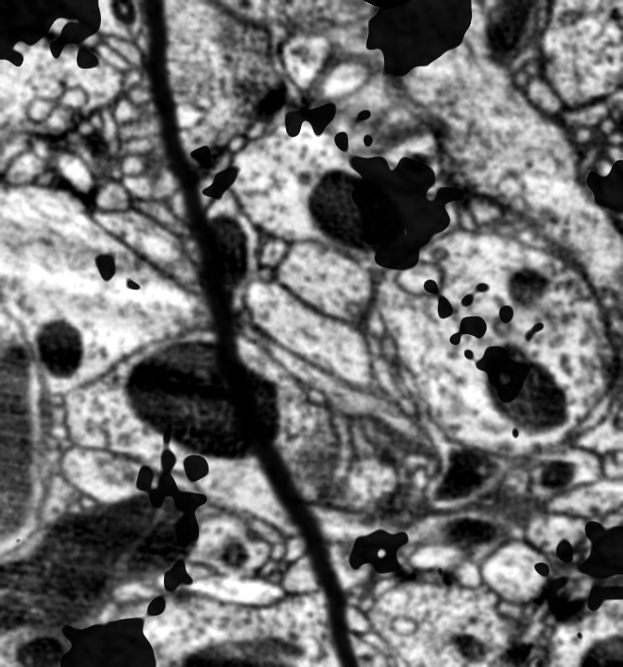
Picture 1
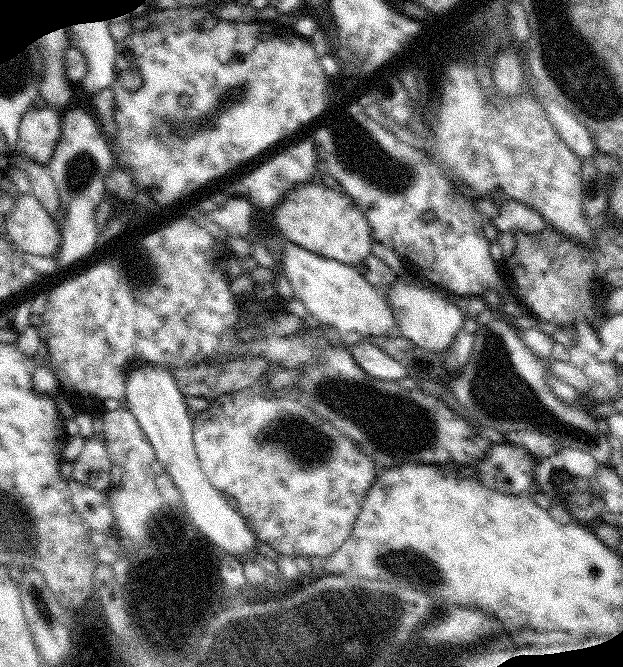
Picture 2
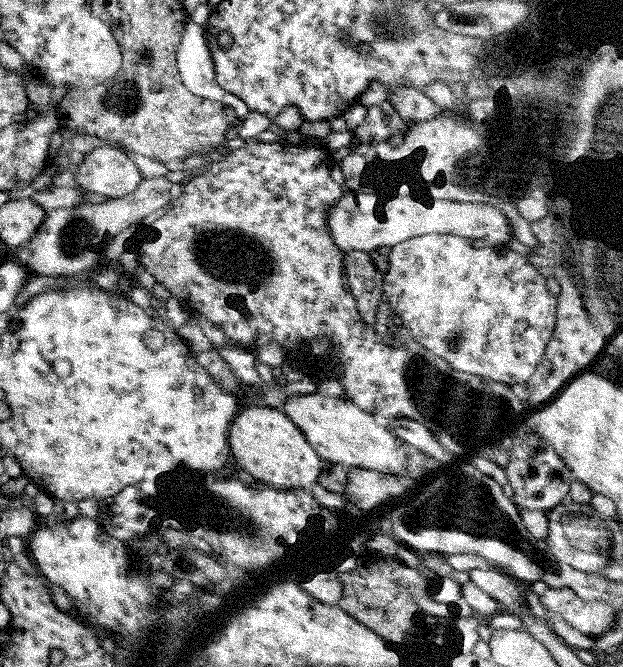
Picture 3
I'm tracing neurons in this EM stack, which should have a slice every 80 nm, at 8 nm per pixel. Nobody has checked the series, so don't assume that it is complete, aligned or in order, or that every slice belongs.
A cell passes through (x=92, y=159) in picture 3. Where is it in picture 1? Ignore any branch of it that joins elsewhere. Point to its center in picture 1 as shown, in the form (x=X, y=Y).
(x=518, y=572)

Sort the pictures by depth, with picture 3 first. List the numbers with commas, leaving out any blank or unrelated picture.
3, 2, 1

